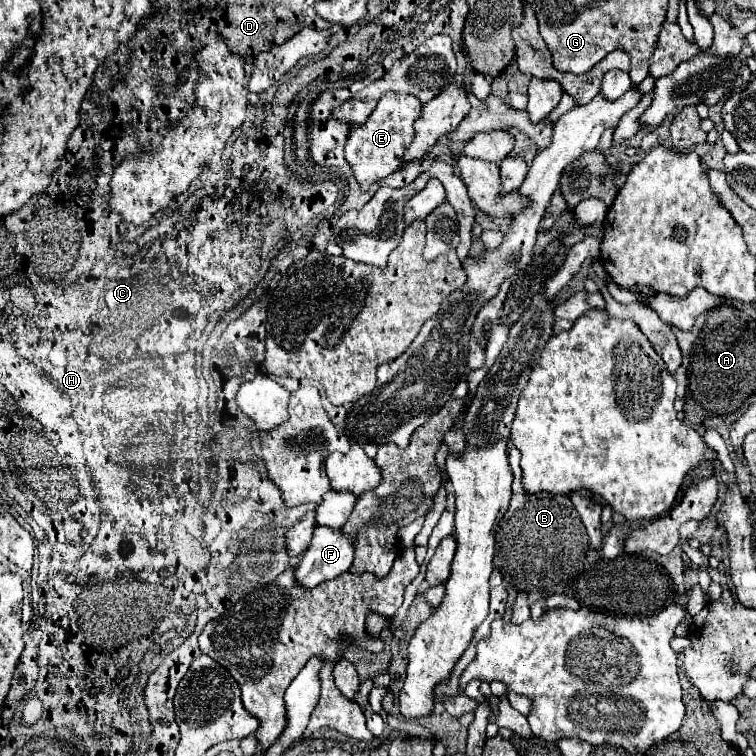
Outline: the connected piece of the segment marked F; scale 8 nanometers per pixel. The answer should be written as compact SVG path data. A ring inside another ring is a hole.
M316 527L312 543L308 547L308 551L304 553L302 561L296 567L296 577L298 581L302 581L302 585L306 587L316 587L328 579L336 579L338 575L342 575L344 571L350 569L352 561L354 561L354 535L346 535L340 529L332 529L332 527Z

